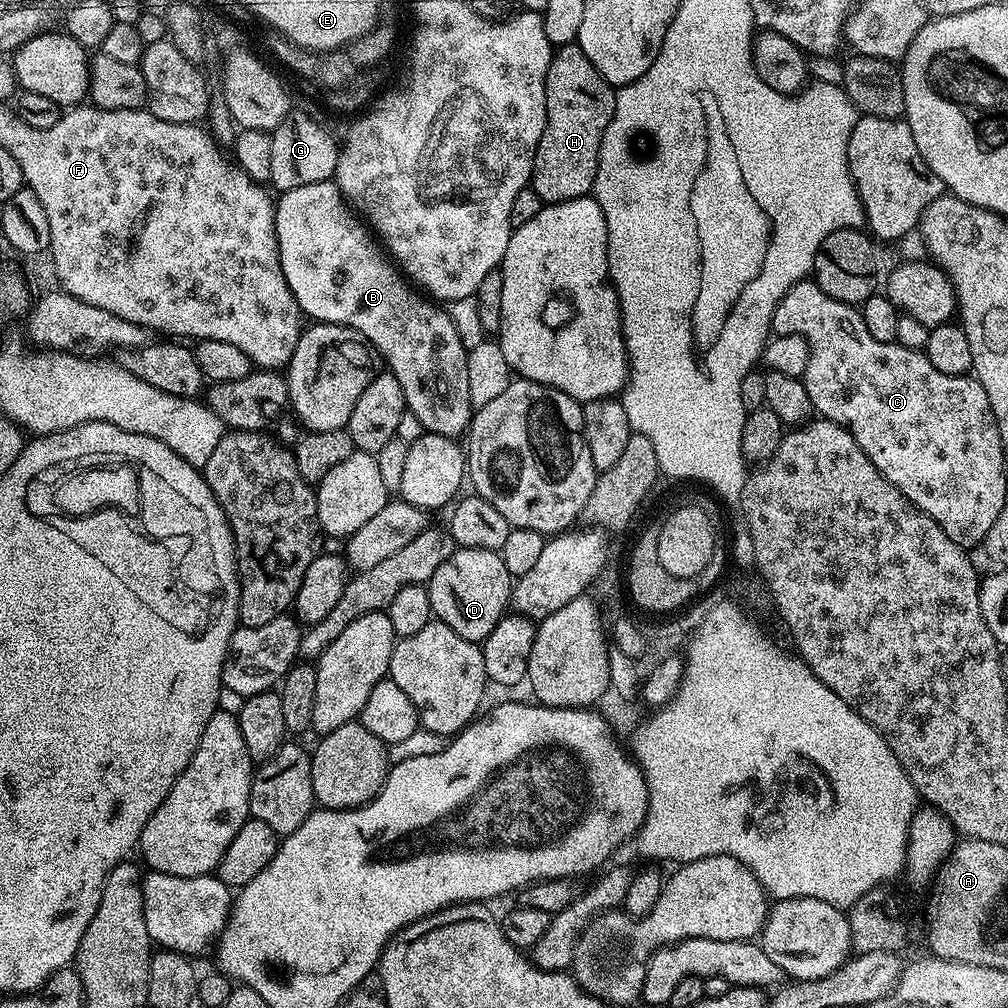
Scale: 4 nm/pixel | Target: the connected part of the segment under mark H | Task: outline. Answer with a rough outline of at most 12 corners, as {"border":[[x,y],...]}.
{"border":[[579,43],[546,70],[530,187],[544,204],[592,191],[617,89]]}

